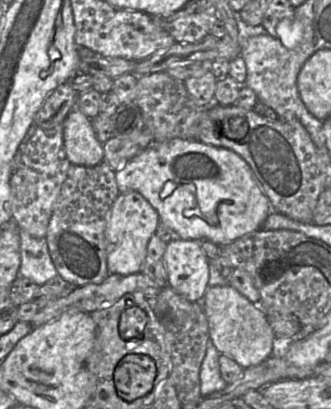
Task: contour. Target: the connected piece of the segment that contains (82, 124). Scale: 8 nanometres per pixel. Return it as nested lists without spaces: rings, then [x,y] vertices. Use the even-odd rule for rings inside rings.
[[[78,108],[72,109],[63,122],[63,140],[71,165],[95,166],[104,160],[104,148],[94,132],[91,119]]]

